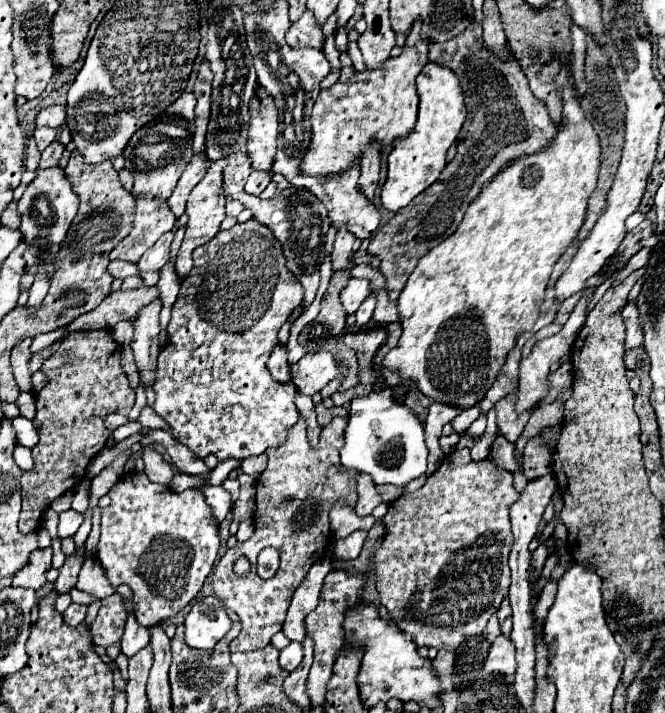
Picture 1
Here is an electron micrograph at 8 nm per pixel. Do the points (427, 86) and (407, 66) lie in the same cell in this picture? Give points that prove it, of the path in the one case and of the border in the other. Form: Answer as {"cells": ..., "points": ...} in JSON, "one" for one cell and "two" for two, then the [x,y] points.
{"cells":"two","points":[[392,146],[398,138],[407,136],[415,126],[420,103],[416,88],[416,78],[429,61]]}

